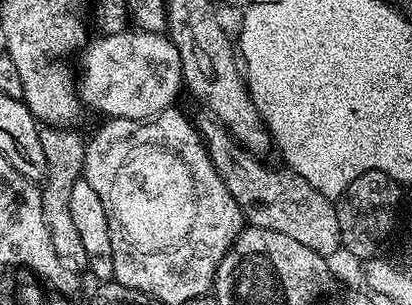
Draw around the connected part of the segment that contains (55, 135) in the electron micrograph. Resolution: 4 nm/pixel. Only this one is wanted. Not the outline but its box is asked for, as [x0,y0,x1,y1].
[39,126,86,264]

